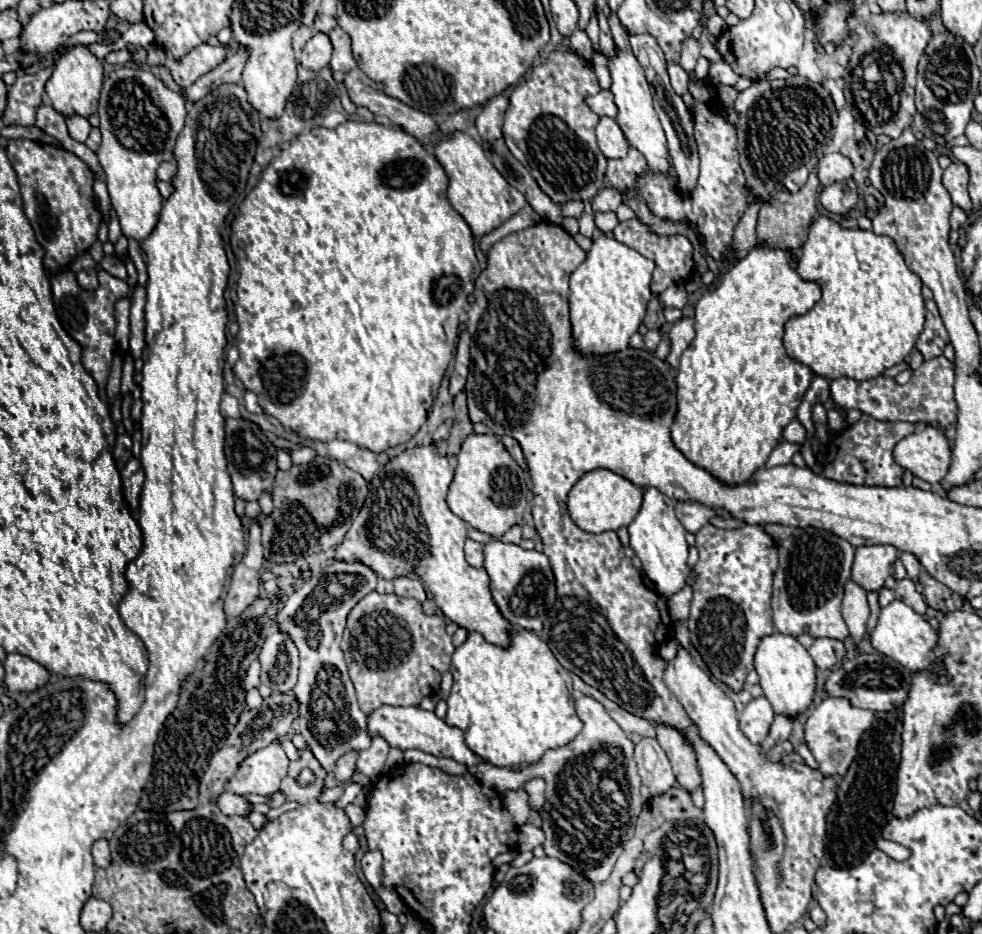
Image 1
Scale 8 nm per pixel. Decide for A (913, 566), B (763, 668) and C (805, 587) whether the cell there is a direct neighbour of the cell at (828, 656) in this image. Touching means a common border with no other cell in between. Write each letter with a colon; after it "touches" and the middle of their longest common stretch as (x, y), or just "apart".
A: apart
B: touches (812, 659)
C: touches (829, 637)

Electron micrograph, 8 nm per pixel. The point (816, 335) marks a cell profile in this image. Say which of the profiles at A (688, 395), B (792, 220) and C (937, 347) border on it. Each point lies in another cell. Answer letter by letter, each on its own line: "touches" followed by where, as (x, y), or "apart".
A: touches (801, 315)
B: touches (808, 234)
C: touches (923, 324)

